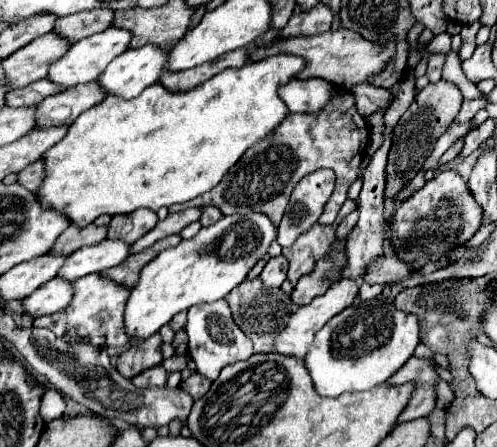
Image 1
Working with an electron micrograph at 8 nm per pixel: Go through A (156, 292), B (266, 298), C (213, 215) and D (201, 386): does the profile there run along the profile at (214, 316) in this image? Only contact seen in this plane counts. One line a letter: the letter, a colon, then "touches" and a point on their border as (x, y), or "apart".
A: touches (205, 302)
B: touches (238, 326)
C: apart
D: touches (203, 376)

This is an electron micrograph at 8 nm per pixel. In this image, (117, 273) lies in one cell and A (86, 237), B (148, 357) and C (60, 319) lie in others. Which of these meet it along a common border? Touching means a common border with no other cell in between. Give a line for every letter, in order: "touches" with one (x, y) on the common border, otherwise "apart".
A: apart
B: apart
C: touches (115, 281)

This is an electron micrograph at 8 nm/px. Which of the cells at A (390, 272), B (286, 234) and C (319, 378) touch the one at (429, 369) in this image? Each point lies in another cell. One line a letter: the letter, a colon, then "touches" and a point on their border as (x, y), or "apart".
A: apart
B: apart
C: touches (399, 367)

